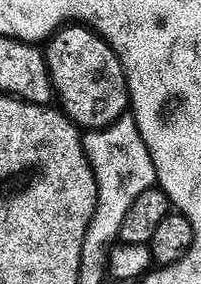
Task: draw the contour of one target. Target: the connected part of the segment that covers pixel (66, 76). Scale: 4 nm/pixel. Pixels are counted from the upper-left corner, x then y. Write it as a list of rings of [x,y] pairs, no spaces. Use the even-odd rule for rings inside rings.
[[[63,27],[50,38],[45,46],[47,62],[52,70],[52,76],[56,82],[57,90],[61,93],[61,101],[66,103],[65,112],[71,121],[83,130],[106,130],[114,126],[121,117],[127,114],[126,107],[130,103],[130,89],[126,86],[127,68],[119,57],[117,50],[97,32],[92,33],[91,28],[78,27],[82,29],[70,29],[74,27]]]

